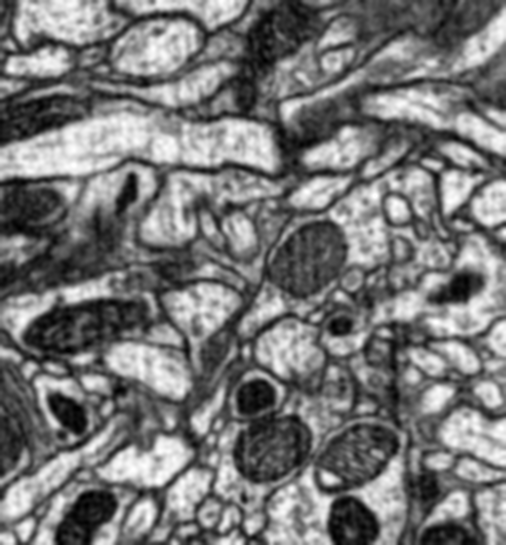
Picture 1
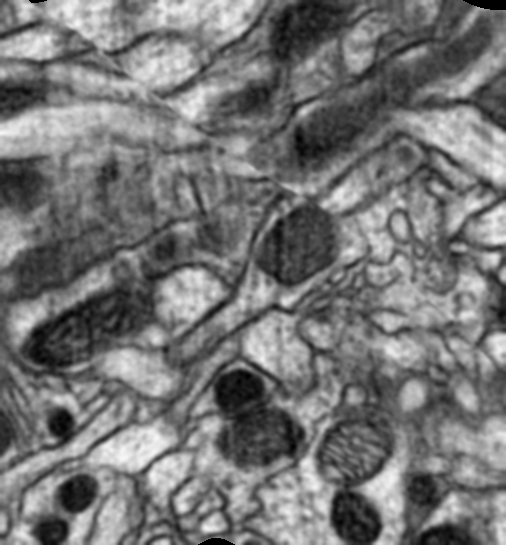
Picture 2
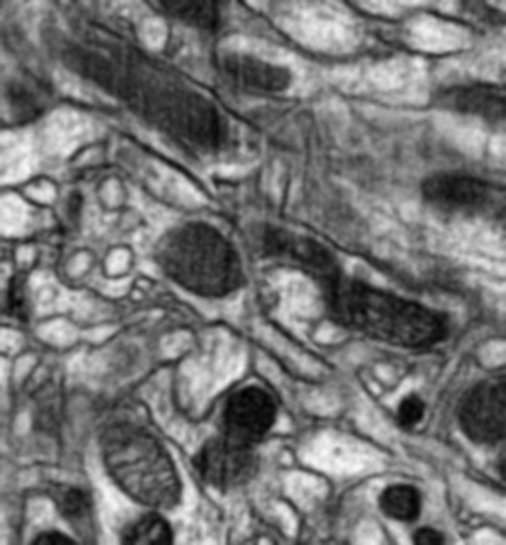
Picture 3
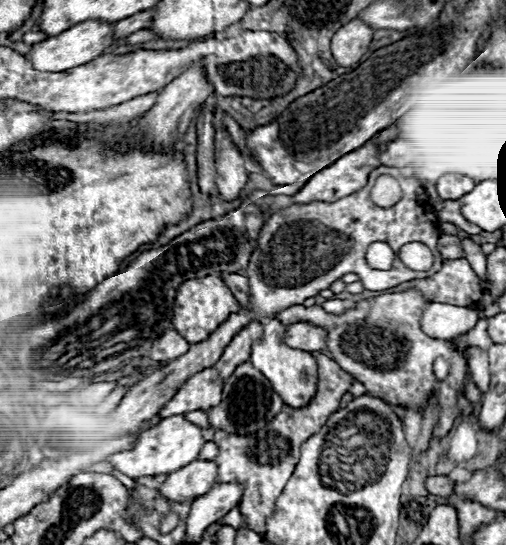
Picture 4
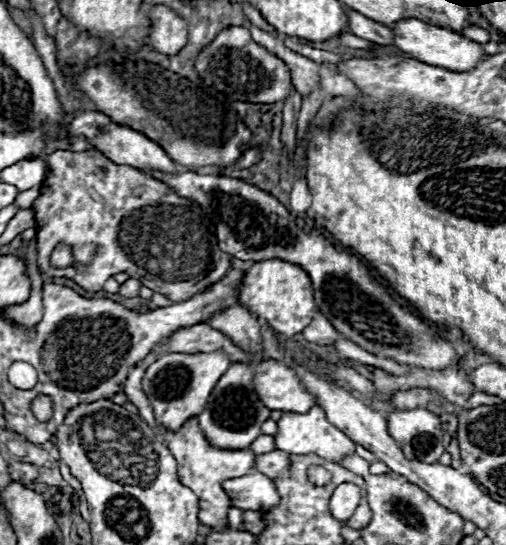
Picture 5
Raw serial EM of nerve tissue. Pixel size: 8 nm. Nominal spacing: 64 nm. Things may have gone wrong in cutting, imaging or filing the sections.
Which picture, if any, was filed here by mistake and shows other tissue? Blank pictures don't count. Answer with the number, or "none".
none

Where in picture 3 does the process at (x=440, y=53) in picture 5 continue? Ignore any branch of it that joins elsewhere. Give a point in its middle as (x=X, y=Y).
(x=423, y=33)

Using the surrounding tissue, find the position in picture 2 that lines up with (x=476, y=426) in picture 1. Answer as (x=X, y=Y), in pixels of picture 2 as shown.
(x=457, y=425)

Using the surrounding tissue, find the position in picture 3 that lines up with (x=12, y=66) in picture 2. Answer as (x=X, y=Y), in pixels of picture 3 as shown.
(x=463, y=60)

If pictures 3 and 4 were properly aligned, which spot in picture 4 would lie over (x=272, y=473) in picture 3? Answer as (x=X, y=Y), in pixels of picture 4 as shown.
(x=218, y=467)

